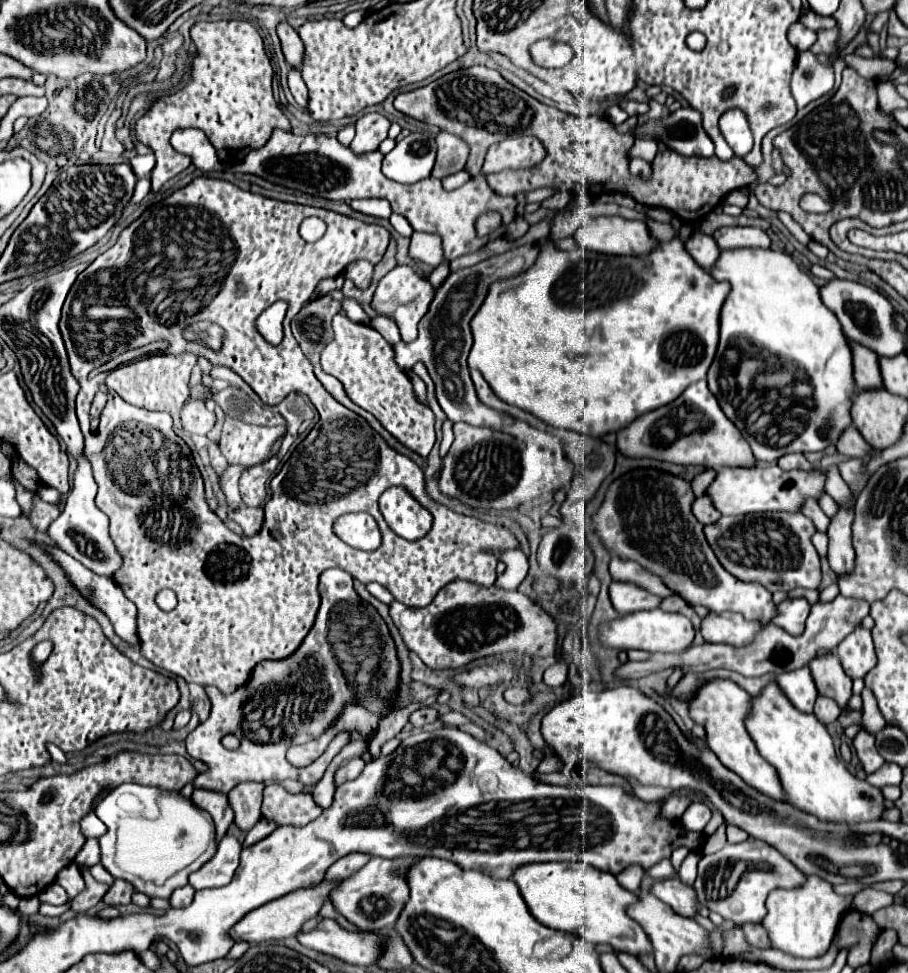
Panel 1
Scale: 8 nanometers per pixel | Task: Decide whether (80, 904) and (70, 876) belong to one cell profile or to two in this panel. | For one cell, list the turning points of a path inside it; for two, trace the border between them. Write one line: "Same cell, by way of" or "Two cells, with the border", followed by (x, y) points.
Two cells, with the border (70, 901), (73, 900), (84, 889), (84, 879), (82, 876), (83, 869)

